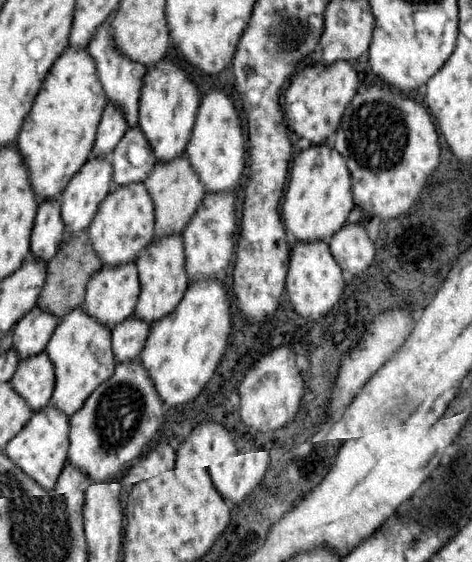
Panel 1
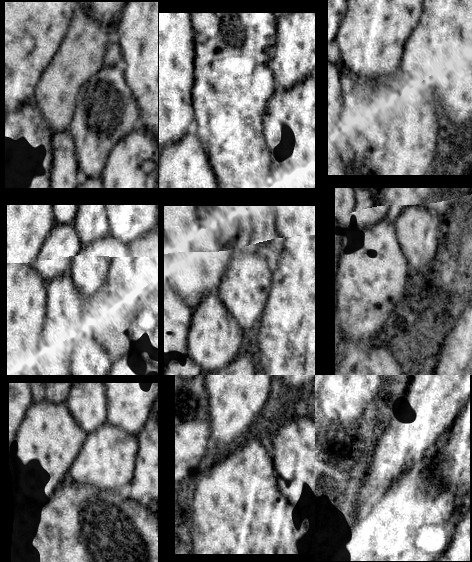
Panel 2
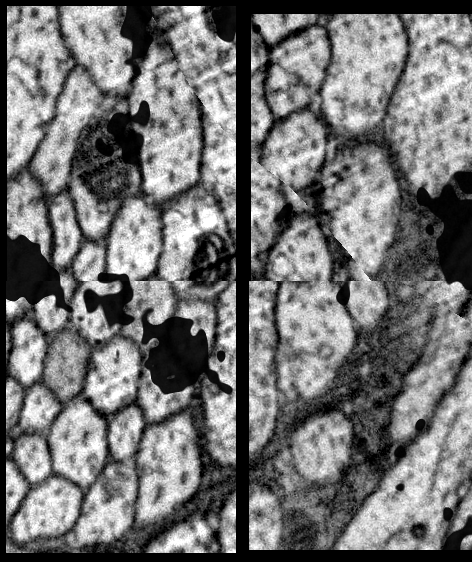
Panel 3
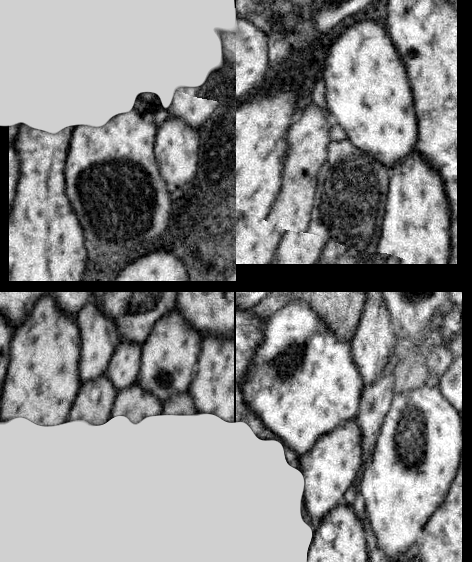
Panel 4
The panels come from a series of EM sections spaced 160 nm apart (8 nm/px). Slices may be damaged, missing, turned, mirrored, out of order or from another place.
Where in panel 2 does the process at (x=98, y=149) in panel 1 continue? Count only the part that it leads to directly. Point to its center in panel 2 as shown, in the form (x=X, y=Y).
(x=64, y=177)

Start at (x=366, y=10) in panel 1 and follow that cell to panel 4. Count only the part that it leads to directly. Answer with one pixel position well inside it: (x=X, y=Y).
(x=328, y=470)

